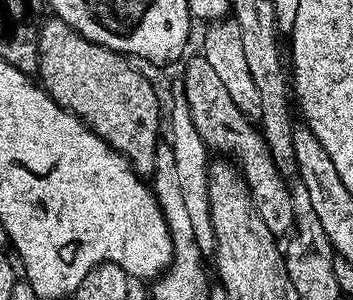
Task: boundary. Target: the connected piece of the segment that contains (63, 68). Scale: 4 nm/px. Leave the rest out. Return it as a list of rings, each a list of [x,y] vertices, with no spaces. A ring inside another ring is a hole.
[[[48,19],[41,23],[38,38],[36,72],[40,87],[53,102],[73,112],[90,131],[126,157],[140,177],[151,177],[156,147],[162,142],[162,100],[154,94],[154,86],[134,70],[123,52],[98,46],[82,38],[66,22]]]

